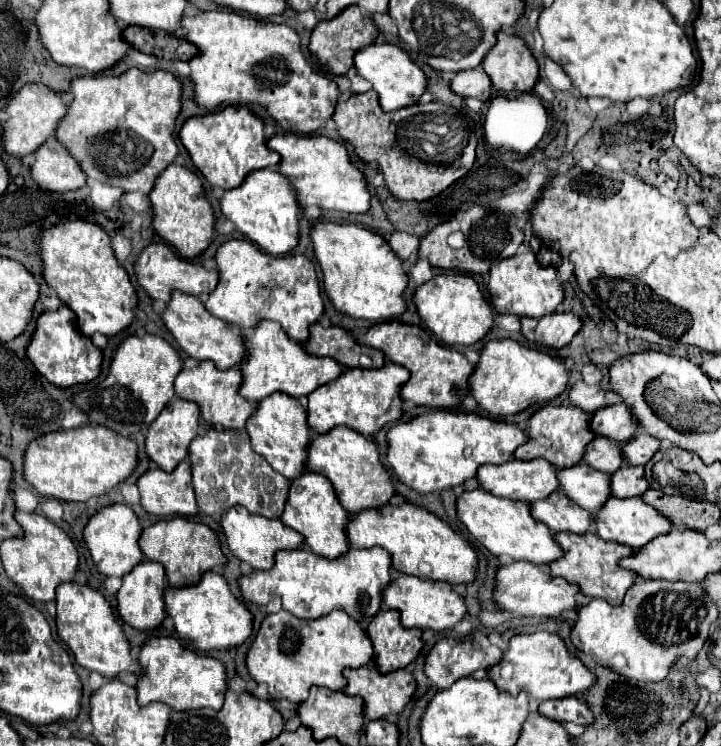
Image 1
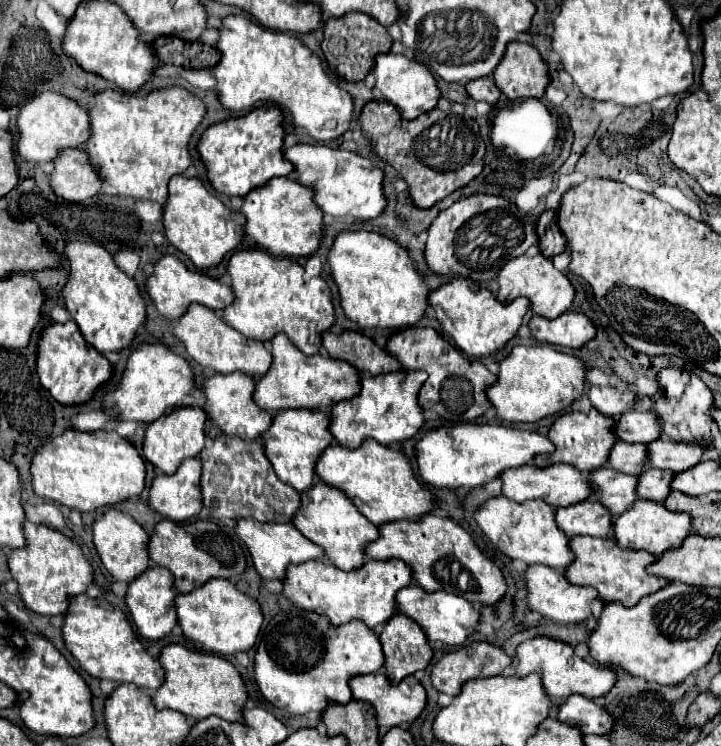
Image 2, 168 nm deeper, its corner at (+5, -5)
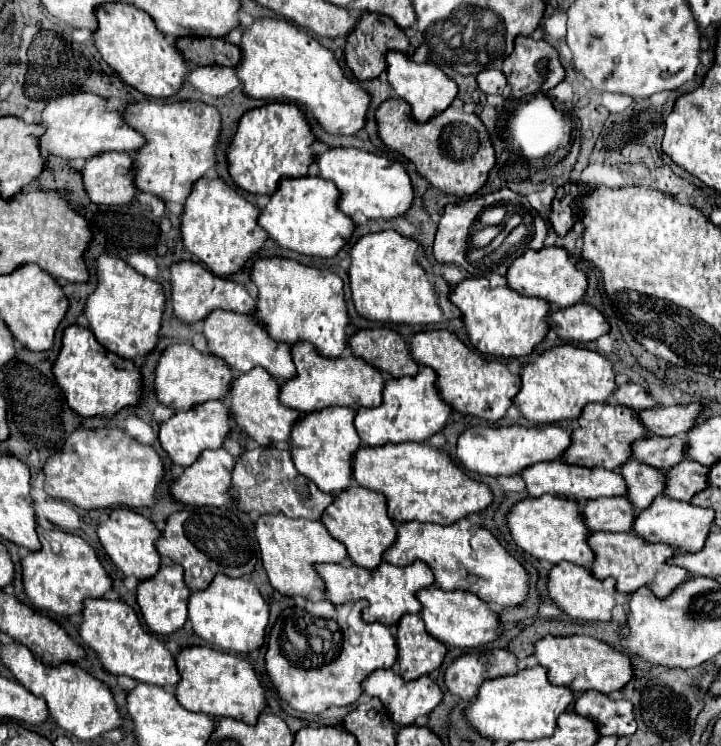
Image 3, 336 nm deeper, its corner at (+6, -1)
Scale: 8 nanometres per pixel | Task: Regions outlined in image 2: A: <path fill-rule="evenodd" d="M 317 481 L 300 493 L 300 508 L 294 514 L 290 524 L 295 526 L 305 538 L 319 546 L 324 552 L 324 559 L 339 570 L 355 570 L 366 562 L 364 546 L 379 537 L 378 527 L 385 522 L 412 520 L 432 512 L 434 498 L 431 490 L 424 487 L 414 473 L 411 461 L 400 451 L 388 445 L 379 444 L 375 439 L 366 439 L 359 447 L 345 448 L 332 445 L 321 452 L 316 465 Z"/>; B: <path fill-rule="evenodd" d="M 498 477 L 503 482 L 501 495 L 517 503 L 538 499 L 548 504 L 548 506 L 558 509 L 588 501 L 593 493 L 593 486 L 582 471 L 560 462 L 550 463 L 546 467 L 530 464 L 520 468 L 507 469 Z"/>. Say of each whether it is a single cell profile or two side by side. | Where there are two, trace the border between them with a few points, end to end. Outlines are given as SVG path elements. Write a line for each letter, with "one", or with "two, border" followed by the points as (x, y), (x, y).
A: two, border (317, 480), (322, 480), (328, 485), (340, 489), (355, 507), (377, 527)
B: one

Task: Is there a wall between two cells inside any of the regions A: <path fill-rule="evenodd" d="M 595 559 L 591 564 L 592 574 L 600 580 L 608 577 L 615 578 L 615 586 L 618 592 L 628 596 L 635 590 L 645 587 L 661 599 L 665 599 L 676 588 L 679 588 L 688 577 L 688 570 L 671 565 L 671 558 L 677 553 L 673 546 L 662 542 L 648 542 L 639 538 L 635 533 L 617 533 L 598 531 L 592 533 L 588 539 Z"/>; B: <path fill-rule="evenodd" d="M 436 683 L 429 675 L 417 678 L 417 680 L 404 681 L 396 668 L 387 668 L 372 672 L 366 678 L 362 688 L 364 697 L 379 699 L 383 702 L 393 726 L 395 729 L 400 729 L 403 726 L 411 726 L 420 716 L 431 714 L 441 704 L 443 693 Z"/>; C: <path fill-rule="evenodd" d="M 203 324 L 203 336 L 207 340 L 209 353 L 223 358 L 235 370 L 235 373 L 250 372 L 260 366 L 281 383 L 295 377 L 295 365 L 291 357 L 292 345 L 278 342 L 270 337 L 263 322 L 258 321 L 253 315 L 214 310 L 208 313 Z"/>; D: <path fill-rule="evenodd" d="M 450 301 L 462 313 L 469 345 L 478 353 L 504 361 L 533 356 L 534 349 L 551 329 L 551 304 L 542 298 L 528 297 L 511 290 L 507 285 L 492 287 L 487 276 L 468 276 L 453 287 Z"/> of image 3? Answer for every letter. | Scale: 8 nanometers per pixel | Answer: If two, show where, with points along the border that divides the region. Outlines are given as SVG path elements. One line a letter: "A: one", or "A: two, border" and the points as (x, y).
A: one
B: one
C: one
D: one

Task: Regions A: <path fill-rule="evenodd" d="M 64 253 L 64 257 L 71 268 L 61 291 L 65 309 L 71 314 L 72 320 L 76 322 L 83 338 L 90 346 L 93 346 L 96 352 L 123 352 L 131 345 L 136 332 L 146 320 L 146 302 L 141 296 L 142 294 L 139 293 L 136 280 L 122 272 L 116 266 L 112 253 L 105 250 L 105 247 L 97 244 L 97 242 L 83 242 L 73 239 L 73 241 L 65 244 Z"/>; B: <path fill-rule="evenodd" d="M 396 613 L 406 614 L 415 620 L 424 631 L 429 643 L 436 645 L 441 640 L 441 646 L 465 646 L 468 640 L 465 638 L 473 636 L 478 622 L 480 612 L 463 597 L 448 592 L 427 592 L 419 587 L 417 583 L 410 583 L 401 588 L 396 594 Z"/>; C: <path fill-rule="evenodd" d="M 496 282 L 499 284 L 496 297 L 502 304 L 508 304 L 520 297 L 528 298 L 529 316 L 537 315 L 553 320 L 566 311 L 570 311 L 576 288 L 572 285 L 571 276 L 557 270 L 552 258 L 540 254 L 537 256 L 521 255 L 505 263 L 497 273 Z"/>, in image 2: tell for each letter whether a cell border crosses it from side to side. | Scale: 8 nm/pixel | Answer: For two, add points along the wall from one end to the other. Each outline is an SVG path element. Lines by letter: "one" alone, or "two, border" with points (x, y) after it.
A: one
B: one
C: one

